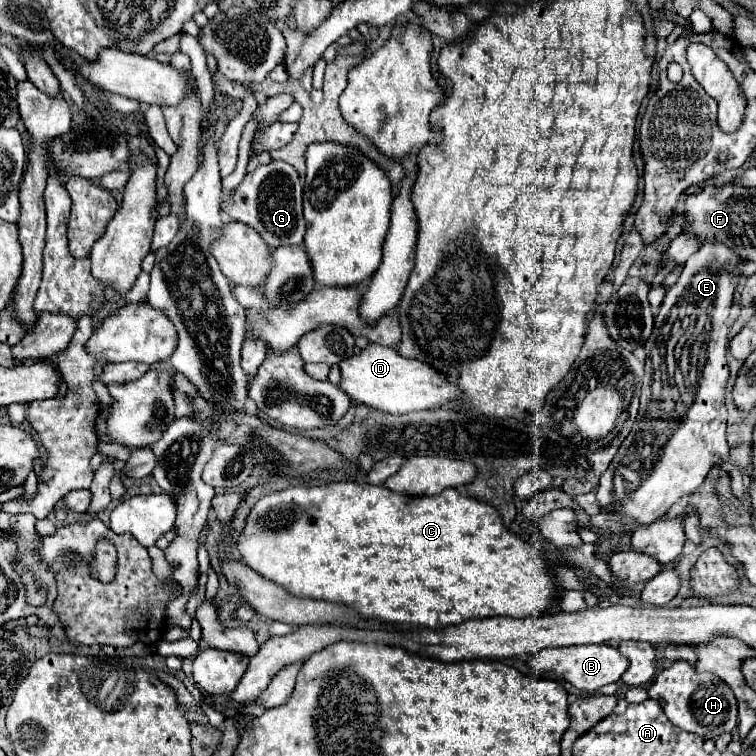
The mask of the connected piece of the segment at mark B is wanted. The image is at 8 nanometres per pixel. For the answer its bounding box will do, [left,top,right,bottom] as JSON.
[529,643,629,691]

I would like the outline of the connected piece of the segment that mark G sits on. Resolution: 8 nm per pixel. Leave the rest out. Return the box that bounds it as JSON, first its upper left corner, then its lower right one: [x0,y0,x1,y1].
[221,161,303,249]

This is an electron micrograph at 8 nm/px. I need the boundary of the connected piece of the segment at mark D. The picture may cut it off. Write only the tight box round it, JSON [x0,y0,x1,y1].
[339,343,459,415]

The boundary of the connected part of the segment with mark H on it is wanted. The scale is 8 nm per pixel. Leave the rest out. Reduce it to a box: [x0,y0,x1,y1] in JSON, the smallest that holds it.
[647,661,737,739]

